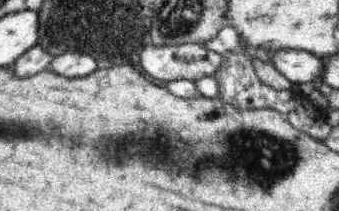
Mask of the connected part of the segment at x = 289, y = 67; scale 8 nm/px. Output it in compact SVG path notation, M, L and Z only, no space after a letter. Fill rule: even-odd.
M280 49L271 52L270 62L276 70L292 83L321 80L323 62L321 57L301 50Z

